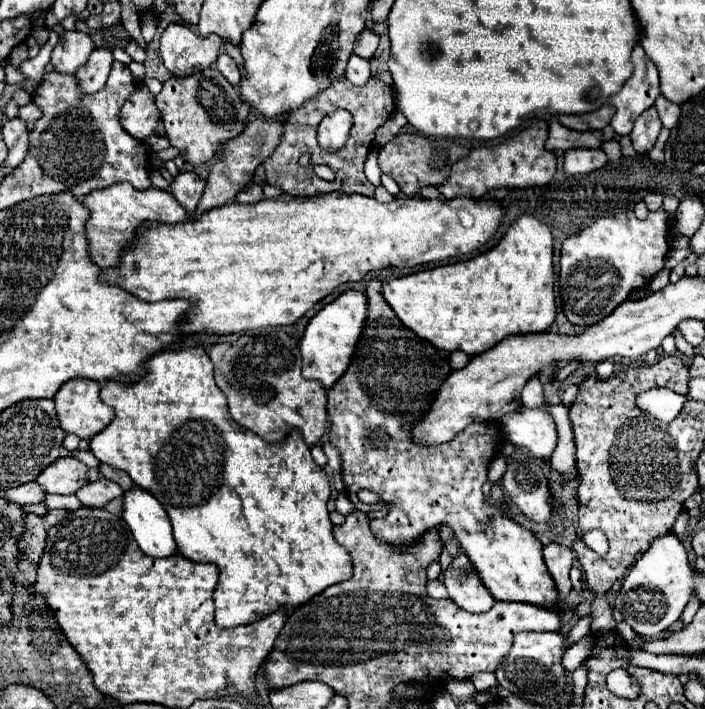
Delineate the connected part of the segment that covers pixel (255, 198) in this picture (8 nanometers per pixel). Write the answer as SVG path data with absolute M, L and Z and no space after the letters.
M251 183L247 189L243 189L239 195L237 195L237 203L259 203L263 199L263 191L261 191L261 185L257 183Z

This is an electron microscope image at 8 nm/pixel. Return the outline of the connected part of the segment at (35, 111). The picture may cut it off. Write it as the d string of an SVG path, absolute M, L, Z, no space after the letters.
M31 101L27 105L23 105L19 109L19 119L25 119L25 121L37 121L41 117L41 109Z

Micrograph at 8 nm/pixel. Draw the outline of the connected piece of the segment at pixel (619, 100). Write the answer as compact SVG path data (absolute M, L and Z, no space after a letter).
M641 45L633 49L635 71L633 77L621 87L621 93L615 93L609 101L615 107L611 127L619 135L629 135L635 119L649 109L659 95L659 75L655 63L647 57Z

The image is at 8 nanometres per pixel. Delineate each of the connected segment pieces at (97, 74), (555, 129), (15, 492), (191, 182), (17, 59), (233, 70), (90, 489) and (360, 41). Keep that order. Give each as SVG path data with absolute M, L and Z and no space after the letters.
M107 47L95 49L89 57L89 61L85 63L85 67L77 69L75 79L79 83L79 89L83 93L97 93L101 89L101 85L107 83L109 71L111 71L111 63L113 63L113 53Z
M555 117L549 119L549 137L545 141L545 149L567 151L575 147L599 147L601 145L601 131L573 131L563 127Z
M37 481L33 483L27 483L27 485L21 485L21 487L15 487L15 489L9 489L5 493L5 497L15 497L15 503L21 503L21 505L29 505L29 503L41 503L47 493L45 489L41 489L41 485Z
M193 171L179 173L175 177L175 181L171 183L171 193L187 209L187 213L195 211L203 189L205 189L205 181L199 175L195 175Z
M21 43L21 45L17 45L17 47L11 51L11 55L5 59L5 63L11 63L15 69L21 69L21 63L23 63L23 61L27 61L27 59L29 59L27 45L25 45L25 43Z
M219 55L219 59L217 59L217 69L221 71L221 75L233 85L233 87L237 87L239 85L239 81L241 81L241 75L239 75L239 69L237 69L237 65L235 65L235 61L229 57L229 55Z
M103 477L103 479L95 481L95 483L85 485L85 489L79 489L75 495L81 499L81 503L85 507L103 509L109 501L121 497L123 489L119 485L113 485L113 481L109 481L109 479Z
M363 29L355 41L355 53L361 55L363 59L371 59L377 45L379 45L379 35L369 29Z

